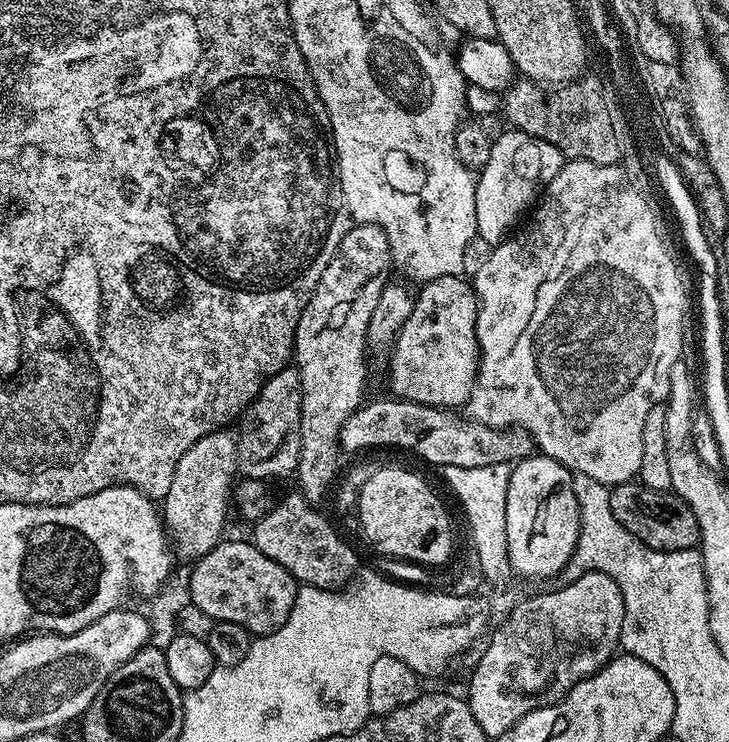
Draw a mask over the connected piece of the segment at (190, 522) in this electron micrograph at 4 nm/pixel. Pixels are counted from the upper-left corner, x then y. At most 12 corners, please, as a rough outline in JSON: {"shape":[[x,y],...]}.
{"shape":[[237,437],[178,458],[162,519],[177,561],[225,539]]}

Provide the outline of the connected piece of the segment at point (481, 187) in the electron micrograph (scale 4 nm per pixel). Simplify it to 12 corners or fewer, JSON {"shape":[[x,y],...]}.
{"shape":[[507,131],[476,176],[476,235],[506,239],[566,157]]}

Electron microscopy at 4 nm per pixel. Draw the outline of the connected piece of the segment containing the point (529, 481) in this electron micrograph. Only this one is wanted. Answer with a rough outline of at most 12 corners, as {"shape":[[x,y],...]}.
{"shape":[[515,461],[506,490],[513,573],[559,577],[580,530],[574,473]]}

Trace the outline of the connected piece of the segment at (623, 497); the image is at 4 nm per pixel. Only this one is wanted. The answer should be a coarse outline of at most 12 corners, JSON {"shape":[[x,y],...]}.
{"shape":[[639,482],[610,491],[621,526],[655,552],[699,545],[694,510]]}

